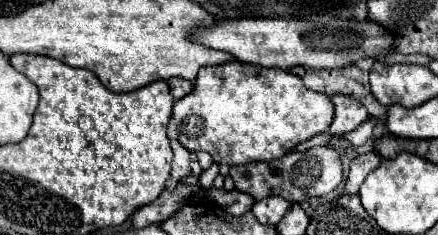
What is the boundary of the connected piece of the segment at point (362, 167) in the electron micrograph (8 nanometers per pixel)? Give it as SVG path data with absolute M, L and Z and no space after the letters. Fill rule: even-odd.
M371 150L371 152L365 152L361 156L357 156L353 162L351 162L351 172L349 172L349 180L345 184L345 192L347 194L357 194L359 192L359 186L363 184L363 180L367 178L367 174L371 170L375 170L379 164L381 164L381 156Z

